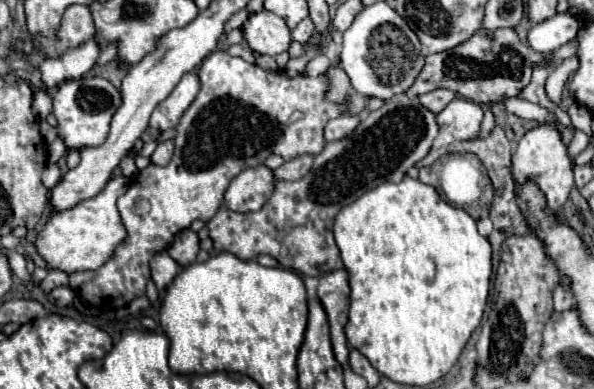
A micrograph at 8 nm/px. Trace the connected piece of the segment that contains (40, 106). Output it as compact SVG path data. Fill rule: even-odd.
M40 89L40 91L34 95L32 109L34 109L34 113L36 113L40 119L46 119L46 117L50 115L50 111L52 111L52 99L50 99L50 95L48 95L44 89Z

